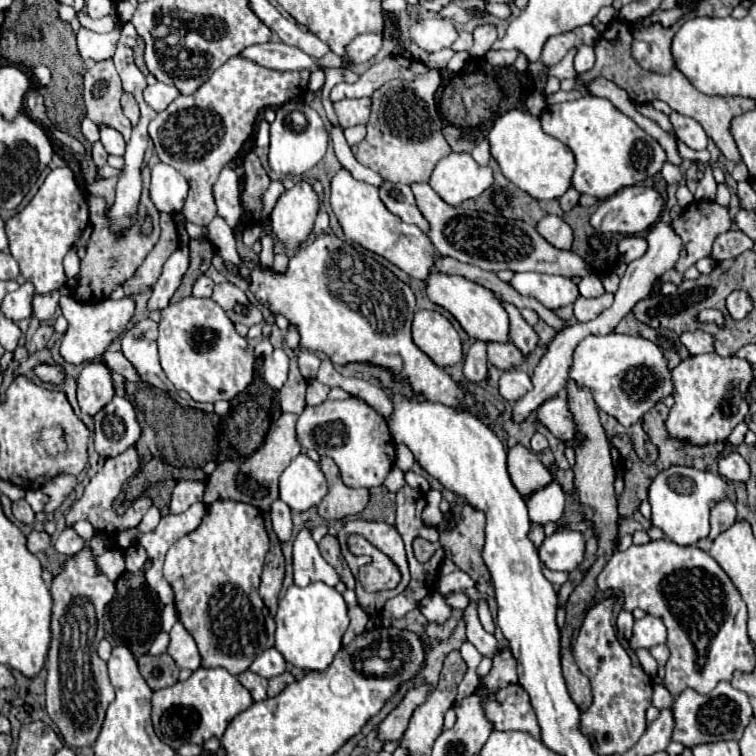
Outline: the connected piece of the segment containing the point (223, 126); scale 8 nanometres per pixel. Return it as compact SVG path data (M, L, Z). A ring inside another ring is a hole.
M235 55L191 97L179 95L179 99L175 99L165 111L157 113L149 123L149 135L153 135L159 159L175 167L189 181L189 197L183 207L187 221L197 225L211 223L217 215L211 187L219 177L219 171L237 157L239 149L253 133L261 109L281 107L285 101L299 99L307 91L307 81L309 71L275 71Z

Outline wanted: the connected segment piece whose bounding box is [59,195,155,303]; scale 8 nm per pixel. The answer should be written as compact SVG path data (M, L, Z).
M89 195L87 204L89 220L93 227L91 241L89 241L85 257L81 259L81 269L75 275L75 279L77 279L75 287L63 285L59 289L59 293L75 299L77 303L99 303L99 301L107 299L123 281L127 281L137 271L137 267L141 265L145 255L155 247L155 241L135 241L133 239L133 229L131 229L131 231L125 231L125 235L121 235L117 239L117 243L115 243L115 237L111 235L111 231L107 233L107 217L105 217L105 203L103 203L103 199Z

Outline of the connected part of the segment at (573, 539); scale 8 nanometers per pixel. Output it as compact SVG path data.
M557 531L543 539L537 553L547 569L571 573L583 561L583 551L585 539L579 531Z

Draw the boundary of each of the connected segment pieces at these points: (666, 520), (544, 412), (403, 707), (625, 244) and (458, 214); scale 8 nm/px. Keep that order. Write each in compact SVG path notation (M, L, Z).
M679 465L669 467L661 471L649 487L651 525L661 529L665 537L677 545L695 545L709 535L709 511L719 499L725 499L725 481L717 473Z
M553 397L547 403L543 403L543 407L539 407L537 411L539 415L539 423L545 425L551 435L555 435L561 441L569 441L577 435L577 425L573 421L573 415L567 407L565 399Z
M427 685L409 691L409 693L405 695L405 699L397 705L397 709L391 711L391 713L385 717L385 721L379 725L379 729L377 729L377 739L379 739L381 743L399 741L399 739L403 737L405 729L407 729L407 723L409 723L413 711L415 711L421 703L425 703L425 699L427 699L429 693L431 693L431 687L427 687Z
M627 235L627 237L621 237L619 239L617 249L619 249L623 261L625 263L631 263L631 261L635 261L635 259L639 259L639 257L645 255L647 241L645 241L645 237L629 237Z
M413 183L411 191L417 199L417 207L431 223L429 239L441 255L453 257L461 263L477 265L485 271L535 271L535 273L557 273L563 277L585 277L591 273L591 267L573 251L563 251L545 241L533 225L527 225L517 219L505 219L501 215L489 215L481 211L465 211L461 207L451 207L427 183Z

